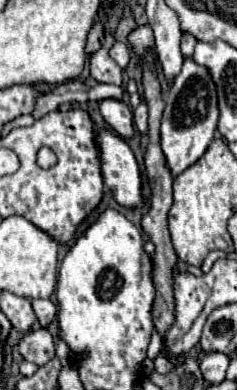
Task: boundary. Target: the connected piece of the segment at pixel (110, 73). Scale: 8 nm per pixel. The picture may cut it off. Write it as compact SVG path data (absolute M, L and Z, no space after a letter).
M108 34L101 50L91 56L91 76L99 83L121 86L123 82L123 70L107 54L115 41L114 36Z

